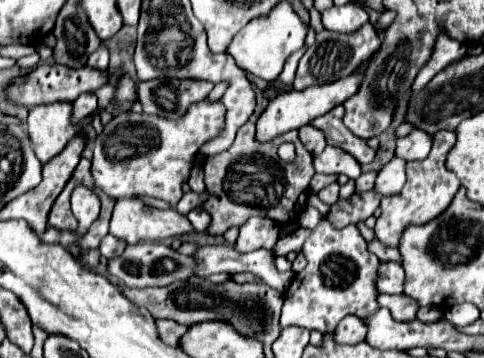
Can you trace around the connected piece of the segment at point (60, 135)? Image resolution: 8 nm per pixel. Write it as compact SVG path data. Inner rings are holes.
M70 102L34 106L28 114L28 136L34 156L46 164L64 150L70 138L80 134L86 122L88 120L82 120L76 126L70 124Z

